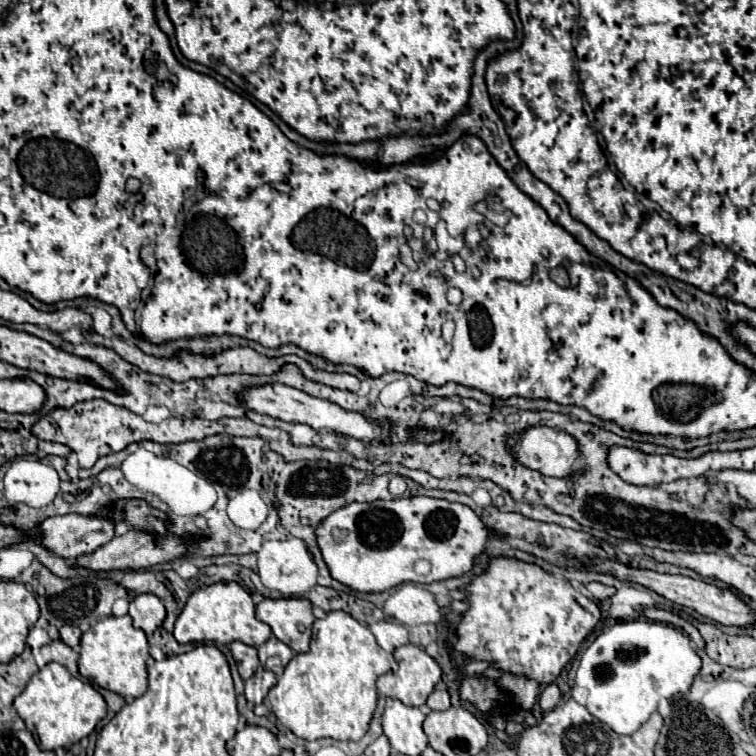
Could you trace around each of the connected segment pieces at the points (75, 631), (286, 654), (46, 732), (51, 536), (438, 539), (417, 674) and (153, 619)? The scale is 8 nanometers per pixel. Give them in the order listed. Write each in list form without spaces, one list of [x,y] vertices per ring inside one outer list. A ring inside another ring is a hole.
[[[63,625],[59,629],[59,633],[61,633],[61,641],[63,643],[67,643],[73,649],[79,647],[79,639],[81,639],[81,629],[79,627],[75,627],[75,625]]]
[[[271,637],[271,639],[265,641],[263,645],[259,645],[257,651],[259,651],[261,665],[265,665],[267,657],[273,657],[273,655],[277,655],[283,665],[287,665],[287,663],[291,661],[291,657],[293,657],[293,651],[291,651],[283,641],[279,641],[279,639],[275,639],[275,637]]]
[[[47,663],[39,673],[31,677],[23,693],[15,699],[15,709],[25,721],[27,729],[33,733],[39,747],[51,751],[57,747],[67,749],[73,743],[79,743],[107,715],[107,703],[103,695],[93,689],[91,683],[83,683],[73,677],[59,663]]]
[[[77,513],[45,519],[41,525],[41,531],[43,531],[41,543],[65,559],[77,559],[81,555],[93,553],[95,549],[99,549],[99,545],[107,545],[107,541],[115,537],[115,525],[111,525],[111,521],[97,515],[89,517],[89,515],[77,515]]]
[[[403,497],[391,501],[377,499],[373,503],[351,503],[333,511],[317,527],[317,541],[331,575],[343,585],[361,593],[387,591],[401,583],[425,585],[449,577],[461,577],[473,569],[475,559],[485,553],[487,543],[493,539],[499,539],[499,535],[495,535],[467,505],[431,497]]]
[[[411,643],[395,649],[393,655],[399,669],[381,675],[377,679],[377,691],[411,707],[423,705],[433,685],[441,679],[441,667],[421,647]]]
[[[143,593],[131,601],[129,615],[137,629],[143,629],[147,635],[151,635],[163,623],[165,607],[159,597],[155,597],[151,593]]]

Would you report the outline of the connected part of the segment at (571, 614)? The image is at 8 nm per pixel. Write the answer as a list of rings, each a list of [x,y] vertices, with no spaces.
[[[517,559],[491,561],[489,569],[475,577],[465,591],[469,591],[469,611],[457,627],[459,641],[453,649],[477,661],[495,661],[495,667],[525,675],[541,685],[551,683],[563,671],[601,617],[597,603],[579,595],[567,581]]]

